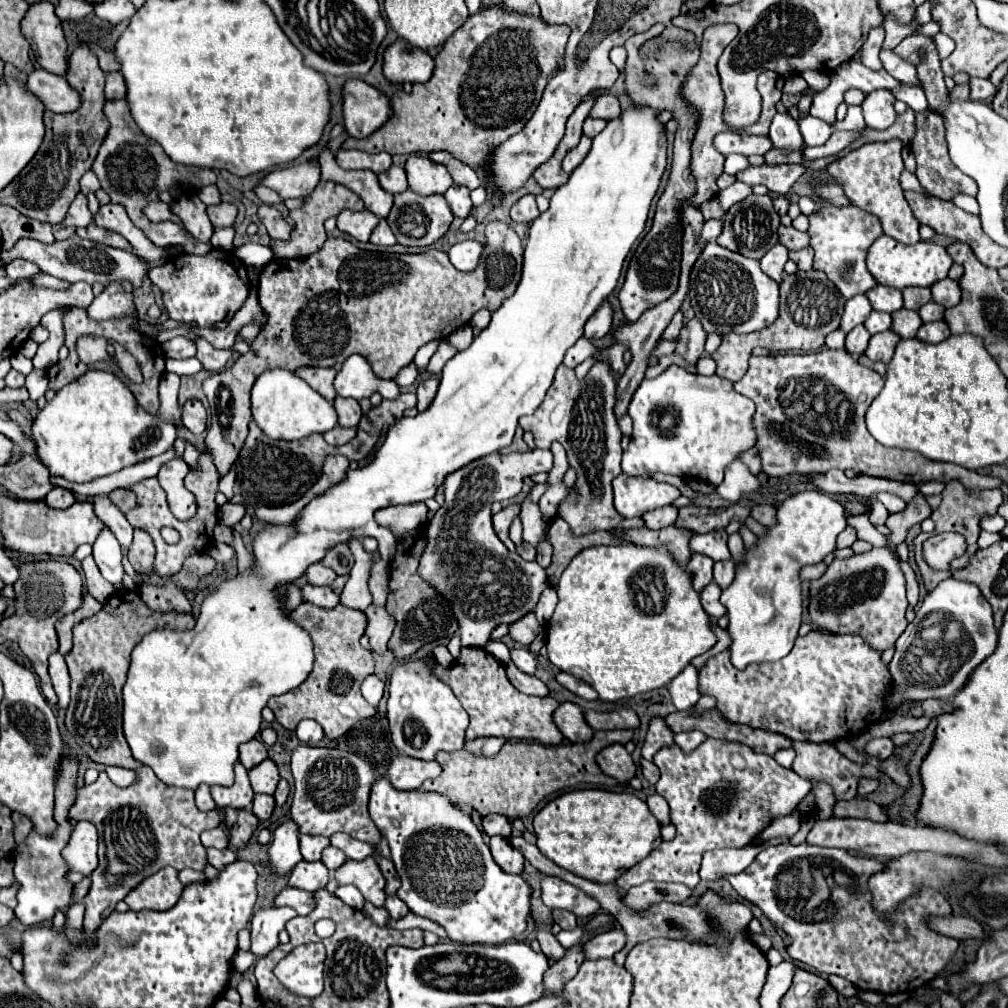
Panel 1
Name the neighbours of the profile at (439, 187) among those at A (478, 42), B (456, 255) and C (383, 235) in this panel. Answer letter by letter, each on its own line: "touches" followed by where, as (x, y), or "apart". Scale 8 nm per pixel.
A: touches (418, 153)
B: apart
C: apart

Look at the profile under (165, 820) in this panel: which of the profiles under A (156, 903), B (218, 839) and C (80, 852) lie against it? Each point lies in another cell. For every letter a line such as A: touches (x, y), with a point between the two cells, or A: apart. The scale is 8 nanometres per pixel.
A: touches (150, 876)
B: touches (203, 832)
C: touches (97, 840)

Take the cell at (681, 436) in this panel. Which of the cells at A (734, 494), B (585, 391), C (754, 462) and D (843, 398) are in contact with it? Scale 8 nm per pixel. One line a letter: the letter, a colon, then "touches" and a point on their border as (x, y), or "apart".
A: touches (724, 470)
B: touches (621, 461)
C: touches (746, 451)
D: touches (754, 411)

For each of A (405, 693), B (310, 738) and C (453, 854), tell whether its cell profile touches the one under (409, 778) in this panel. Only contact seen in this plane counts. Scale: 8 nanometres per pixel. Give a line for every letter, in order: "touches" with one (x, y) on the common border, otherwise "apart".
A: touches (415, 757)
B: apart
C: touches (400, 789)

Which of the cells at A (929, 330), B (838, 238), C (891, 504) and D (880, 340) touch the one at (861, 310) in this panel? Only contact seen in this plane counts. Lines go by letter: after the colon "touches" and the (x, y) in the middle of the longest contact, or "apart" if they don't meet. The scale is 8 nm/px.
A: apart
B: touches (854, 295)
C: apart
D: apart

